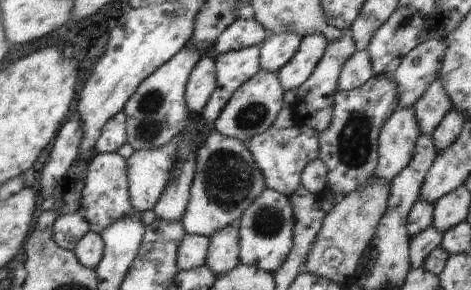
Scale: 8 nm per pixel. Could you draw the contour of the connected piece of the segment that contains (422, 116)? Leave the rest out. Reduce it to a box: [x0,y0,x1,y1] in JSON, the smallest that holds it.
[413,78,452,136]

